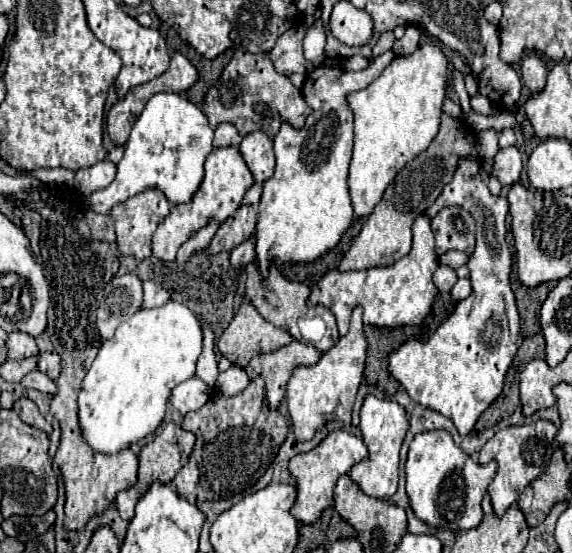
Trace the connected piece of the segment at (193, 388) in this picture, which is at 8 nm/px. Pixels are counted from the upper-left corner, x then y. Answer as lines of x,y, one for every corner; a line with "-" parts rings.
197,376
177,384
171,392
171,398
169,402
181,412
181,414
187,414
191,410
199,410
207,400
209,400
209,386
199,380

